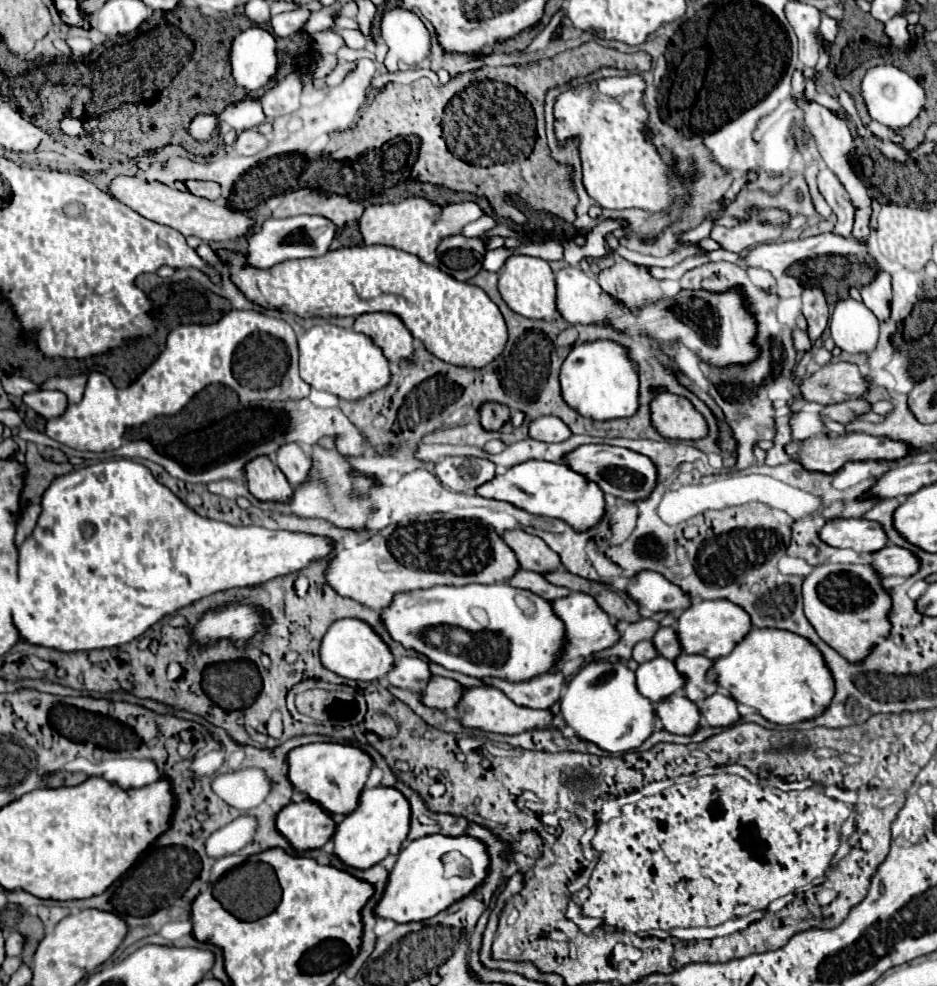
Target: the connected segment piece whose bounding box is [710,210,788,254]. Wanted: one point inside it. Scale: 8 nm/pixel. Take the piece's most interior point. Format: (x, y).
(738, 239)

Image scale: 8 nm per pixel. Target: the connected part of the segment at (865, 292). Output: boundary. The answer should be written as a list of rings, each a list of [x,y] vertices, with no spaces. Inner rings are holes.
[[[880,268],[872,278],[872,282],[868,286],[862,286],[860,292],[862,292],[862,302],[872,310],[872,314],[878,320],[886,320],[890,314],[890,298],[892,298],[890,274],[884,268]]]

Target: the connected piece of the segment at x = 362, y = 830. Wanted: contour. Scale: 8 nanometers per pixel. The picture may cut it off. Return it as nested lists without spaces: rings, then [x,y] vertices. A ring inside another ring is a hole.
[[[370,788],[360,794],[358,806],[350,812],[338,826],[332,836],[334,854],[348,868],[368,870],[382,862],[388,854],[398,854],[400,844],[406,840],[410,828],[410,804],[394,788]]]

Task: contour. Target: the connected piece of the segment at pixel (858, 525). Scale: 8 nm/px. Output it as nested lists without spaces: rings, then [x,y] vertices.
[[[834,518],[828,520],[820,530],[820,540],[834,548],[852,548],[858,554],[870,554],[888,544],[888,538],[878,522]]]

